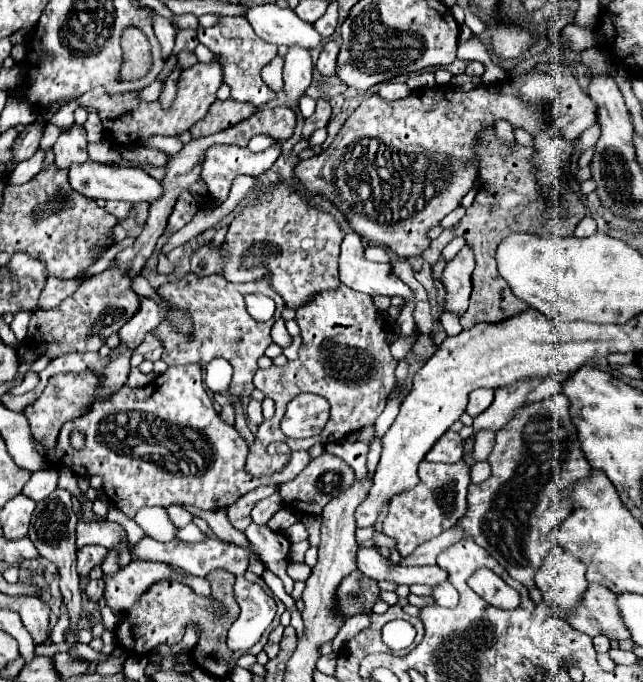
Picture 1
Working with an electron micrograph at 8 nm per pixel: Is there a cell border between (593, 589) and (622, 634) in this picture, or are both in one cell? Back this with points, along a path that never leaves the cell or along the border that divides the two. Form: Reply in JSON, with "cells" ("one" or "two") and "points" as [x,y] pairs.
{"cells":"one","points":[[603,600]]}

